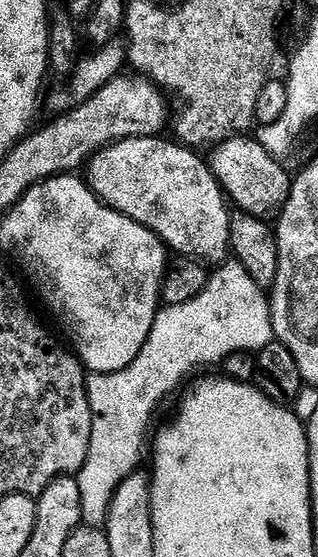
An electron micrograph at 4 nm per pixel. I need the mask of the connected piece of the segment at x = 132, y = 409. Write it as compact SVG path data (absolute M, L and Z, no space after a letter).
M225 261L209 274L208 283L192 300L161 306L150 329L150 337L146 345L142 345L142 353L138 353L138 357L129 367L109 375L89 374L88 400L92 410L90 453L86 453L86 461L75 476L78 490L82 493L83 522L107 524L110 505L114 501L114 493L120 487L120 482L141 466L140 454L144 451L144 438L152 427L152 418L155 417L160 402L167 395L174 394L183 385L187 375L192 375L203 367L215 368L231 354L239 351L259 353L266 344L273 342L273 339L272 304L265 288L257 285L254 277L250 277L250 273L241 263Z

